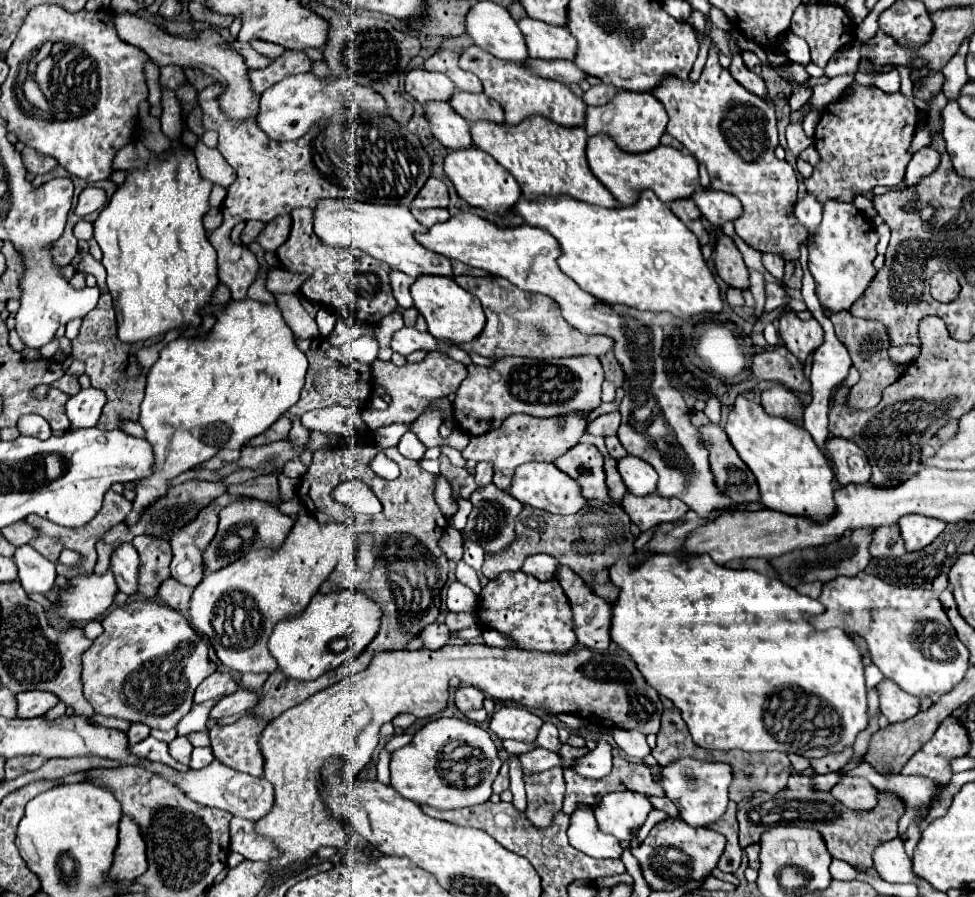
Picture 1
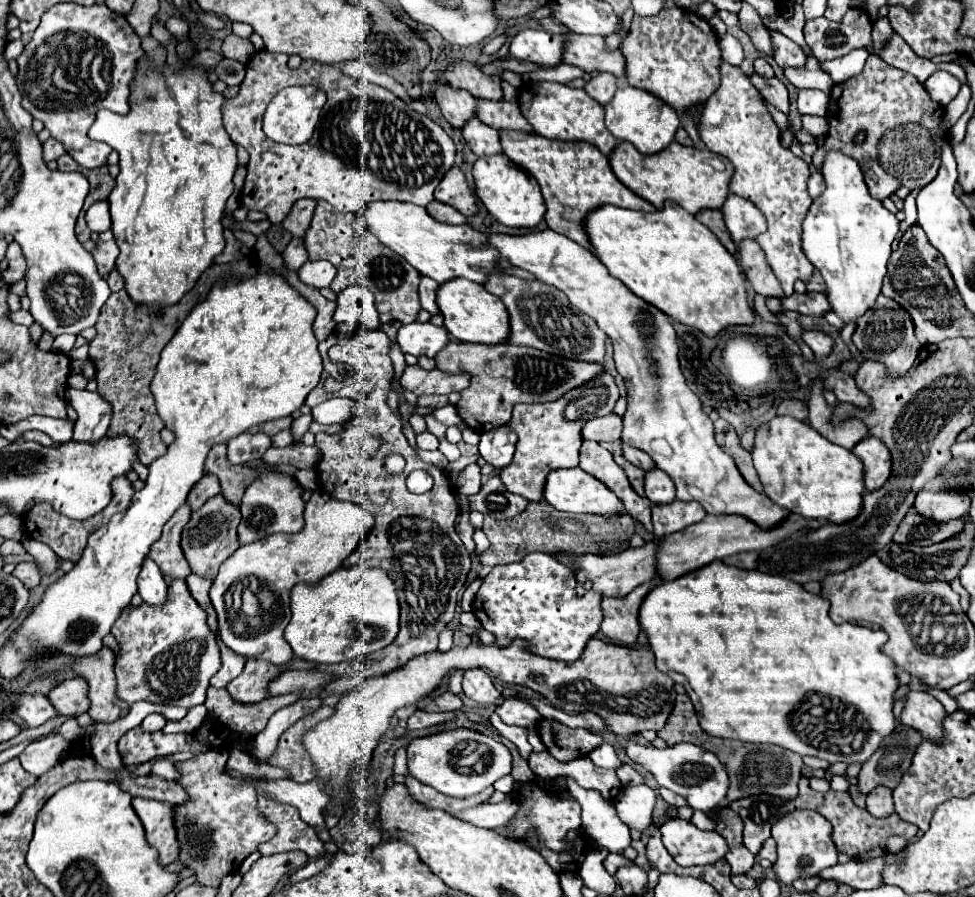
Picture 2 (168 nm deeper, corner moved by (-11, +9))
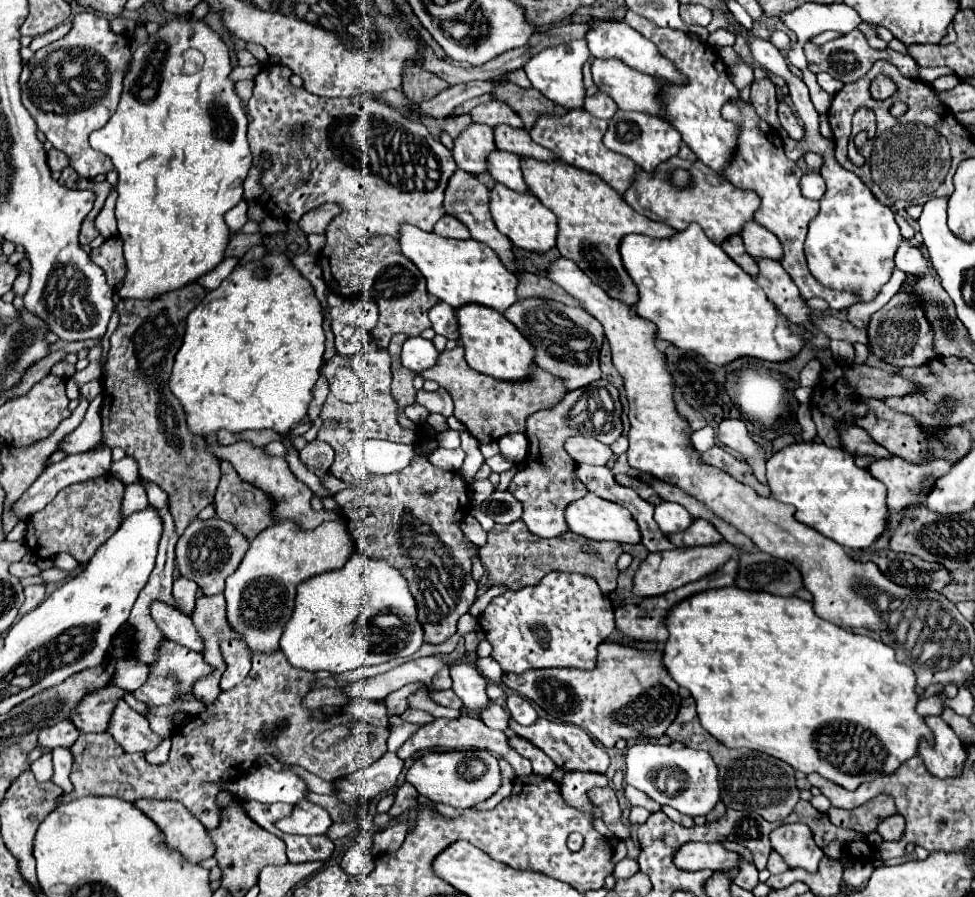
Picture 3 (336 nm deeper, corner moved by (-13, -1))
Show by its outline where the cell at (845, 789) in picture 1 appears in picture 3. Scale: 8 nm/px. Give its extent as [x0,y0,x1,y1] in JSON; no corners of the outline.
[879,815,905,841]

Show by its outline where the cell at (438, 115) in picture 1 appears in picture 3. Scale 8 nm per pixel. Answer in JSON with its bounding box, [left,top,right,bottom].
[489,151,527,193]

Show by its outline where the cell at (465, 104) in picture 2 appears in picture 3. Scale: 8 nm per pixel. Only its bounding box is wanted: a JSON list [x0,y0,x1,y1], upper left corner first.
[453,123,497,175]

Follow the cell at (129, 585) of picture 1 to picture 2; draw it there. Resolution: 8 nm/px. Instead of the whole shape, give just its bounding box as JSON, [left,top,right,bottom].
[137,559,167,605]

